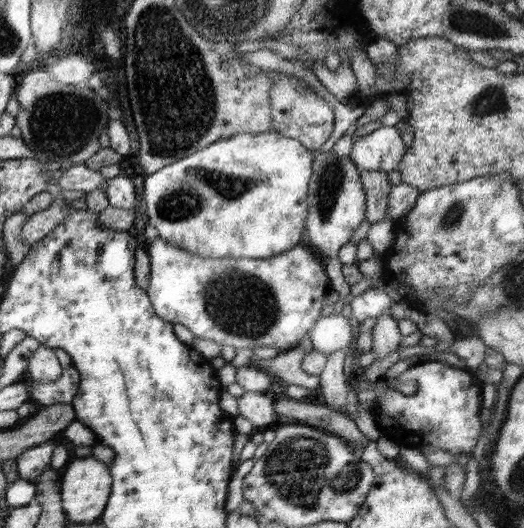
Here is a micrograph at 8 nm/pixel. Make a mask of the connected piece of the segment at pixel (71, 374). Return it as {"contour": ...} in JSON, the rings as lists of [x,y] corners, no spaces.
{"contour":[[[71,365],[63,368],[61,377],[53,382],[37,382],[29,374],[21,380],[29,388],[30,402],[38,408],[59,403],[70,403],[79,389],[80,374]]]}

